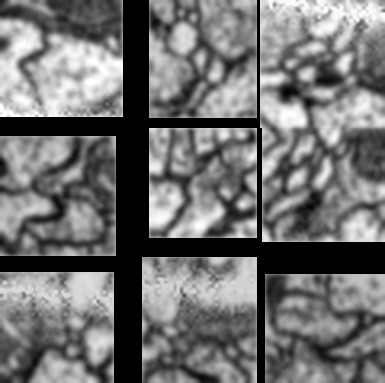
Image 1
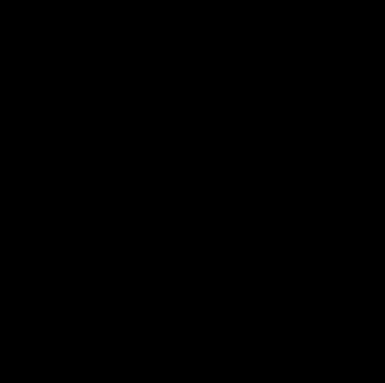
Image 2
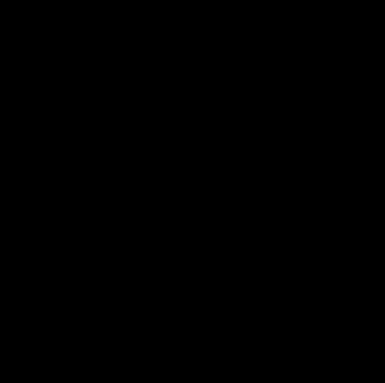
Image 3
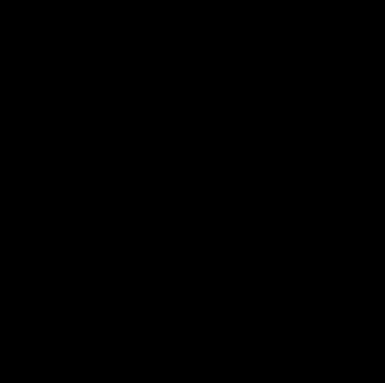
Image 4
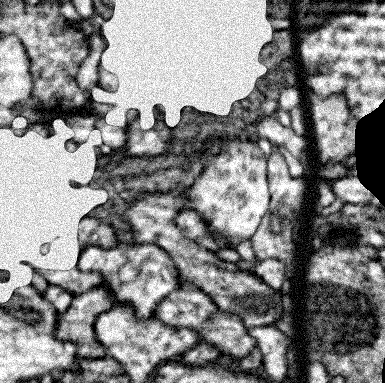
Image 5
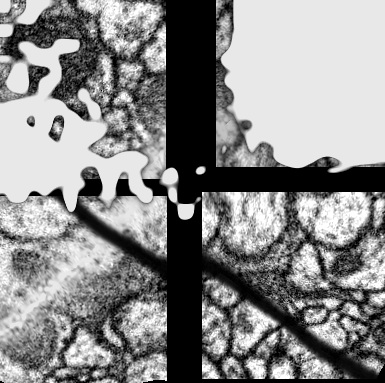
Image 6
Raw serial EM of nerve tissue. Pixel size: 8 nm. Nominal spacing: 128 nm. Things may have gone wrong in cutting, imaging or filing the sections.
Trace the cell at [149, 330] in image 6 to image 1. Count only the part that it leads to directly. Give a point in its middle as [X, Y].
[309, 318]

